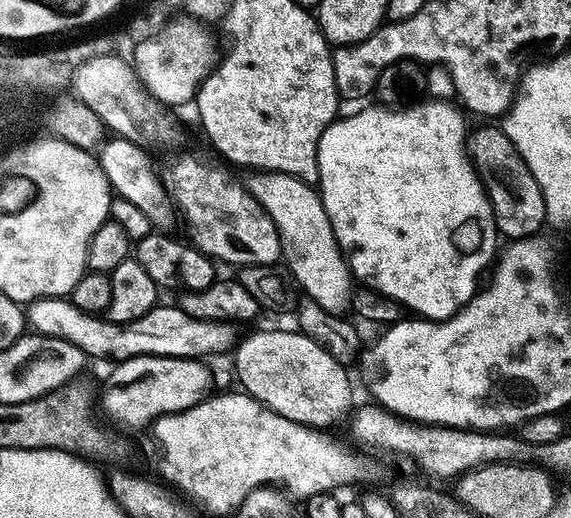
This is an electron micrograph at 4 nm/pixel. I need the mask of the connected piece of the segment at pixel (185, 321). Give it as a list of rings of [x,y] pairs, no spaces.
[[[38,298],[30,303],[25,310],[25,318],[29,323],[30,329],[36,334],[44,334],[49,338],[65,340],[81,352],[85,352],[88,359],[112,358],[112,363],[118,364],[126,358],[136,358],[152,354],[153,356],[165,356],[166,358],[193,358],[202,359],[202,354],[223,354],[236,345],[235,338],[236,327],[227,322],[206,322],[200,318],[189,316],[185,311],[179,309],[178,305],[163,306],[157,304],[154,309],[145,316],[138,318],[133,322],[112,322],[110,317],[100,316],[98,314],[86,314],[81,312],[81,308],[74,306],[67,298]]]

